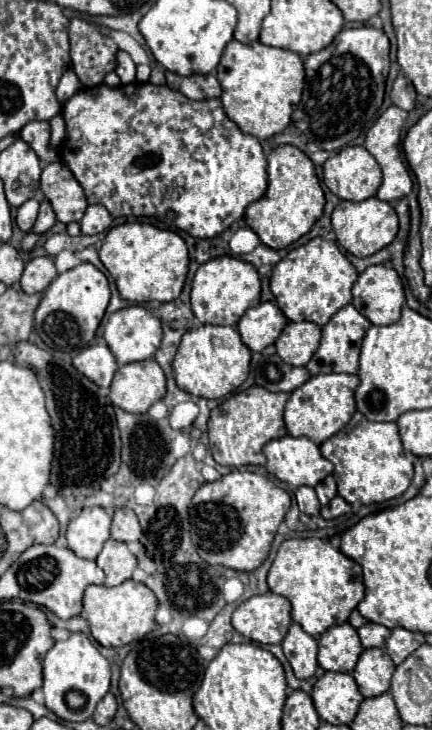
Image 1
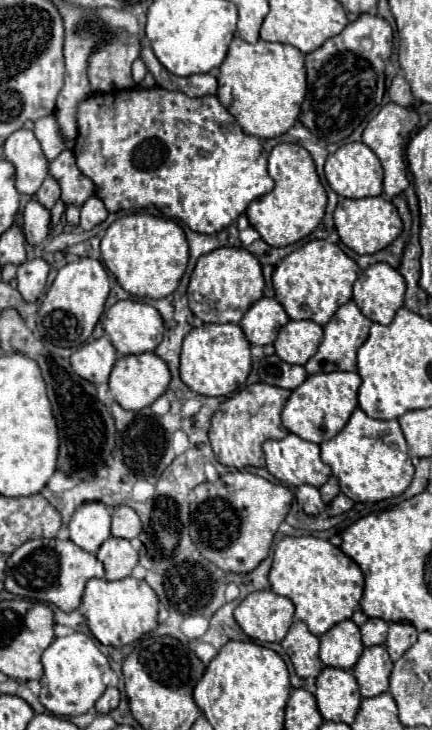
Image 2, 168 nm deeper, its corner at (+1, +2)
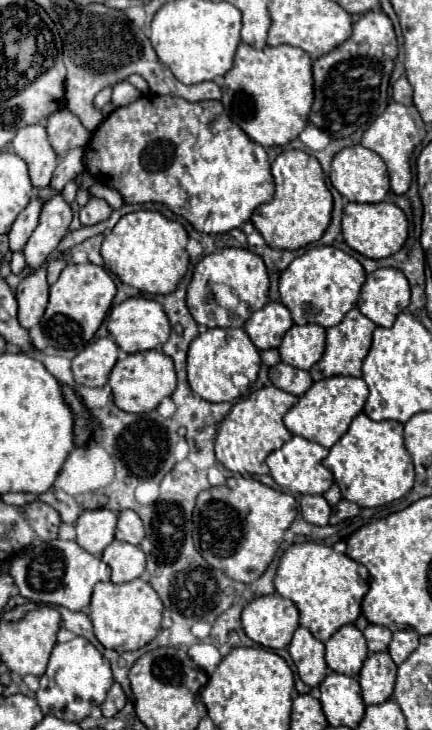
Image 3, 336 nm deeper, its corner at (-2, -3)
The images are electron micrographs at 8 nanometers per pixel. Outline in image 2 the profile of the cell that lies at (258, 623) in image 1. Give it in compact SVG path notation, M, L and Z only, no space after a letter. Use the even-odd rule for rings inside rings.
M255 591L247 595L235 609L235 621L239 627L261 643L281 643L293 623L295 605L291 599L267 591Z

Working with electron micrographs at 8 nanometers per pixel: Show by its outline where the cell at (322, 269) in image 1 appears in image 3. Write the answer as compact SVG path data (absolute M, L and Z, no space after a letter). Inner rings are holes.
M318 246L292 260L280 276L282 304L292 312L294 324L318 324L324 328L340 324L348 310L356 306L356 298L366 280L362 264L350 254L334 246Z

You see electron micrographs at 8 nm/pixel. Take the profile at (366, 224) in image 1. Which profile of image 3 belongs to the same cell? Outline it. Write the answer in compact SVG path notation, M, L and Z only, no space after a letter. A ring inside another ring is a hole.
M350 202L344 208L342 216L342 236L344 242L360 252L366 258L386 258L396 254L408 238L408 220L404 212L392 202L378 202L378 204L356 204Z

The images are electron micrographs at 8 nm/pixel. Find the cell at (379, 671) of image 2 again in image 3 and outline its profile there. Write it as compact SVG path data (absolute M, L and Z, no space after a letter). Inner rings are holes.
M388 652L368 654L358 674L358 682L362 686L362 698L366 706L386 702L392 696L396 682L396 664L392 662L390 654Z

